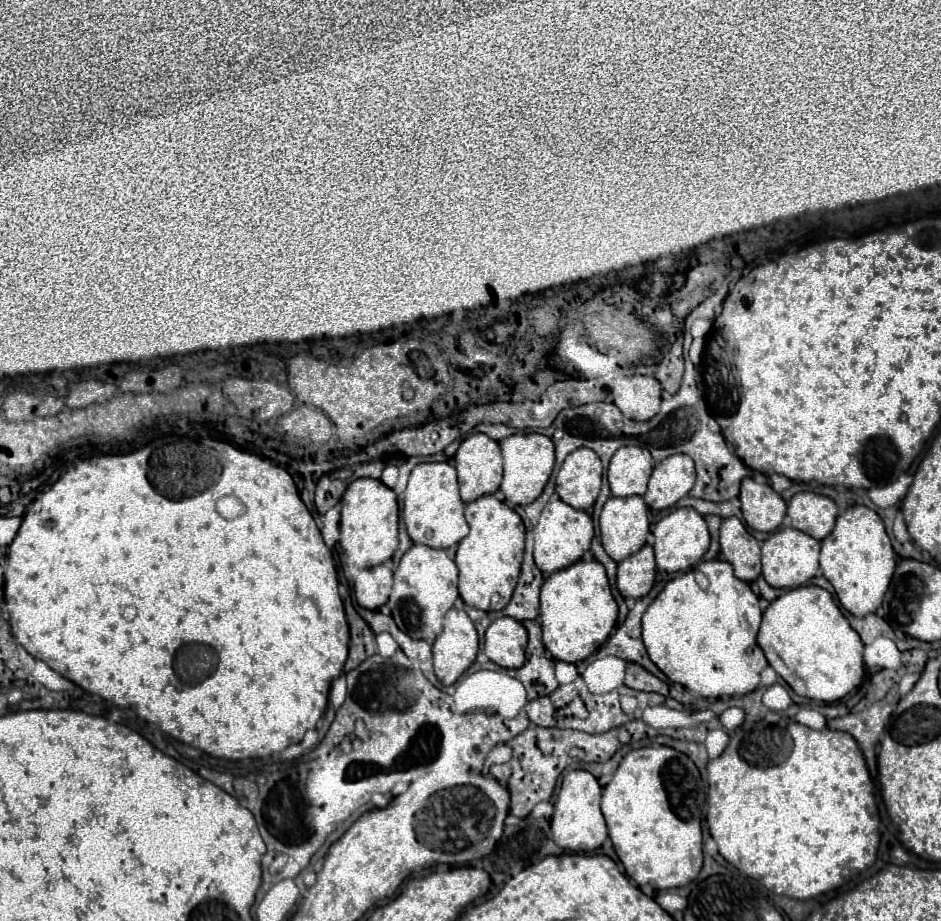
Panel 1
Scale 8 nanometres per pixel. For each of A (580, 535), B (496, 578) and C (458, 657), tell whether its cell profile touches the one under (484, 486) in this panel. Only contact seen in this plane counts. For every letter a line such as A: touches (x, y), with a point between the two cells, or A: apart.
A: apart
B: touches (481, 496)
C: apart

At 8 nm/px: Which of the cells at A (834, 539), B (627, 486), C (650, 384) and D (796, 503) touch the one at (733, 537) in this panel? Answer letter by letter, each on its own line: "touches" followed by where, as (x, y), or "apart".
A: apart
B: apart
C: apart
D: apart

